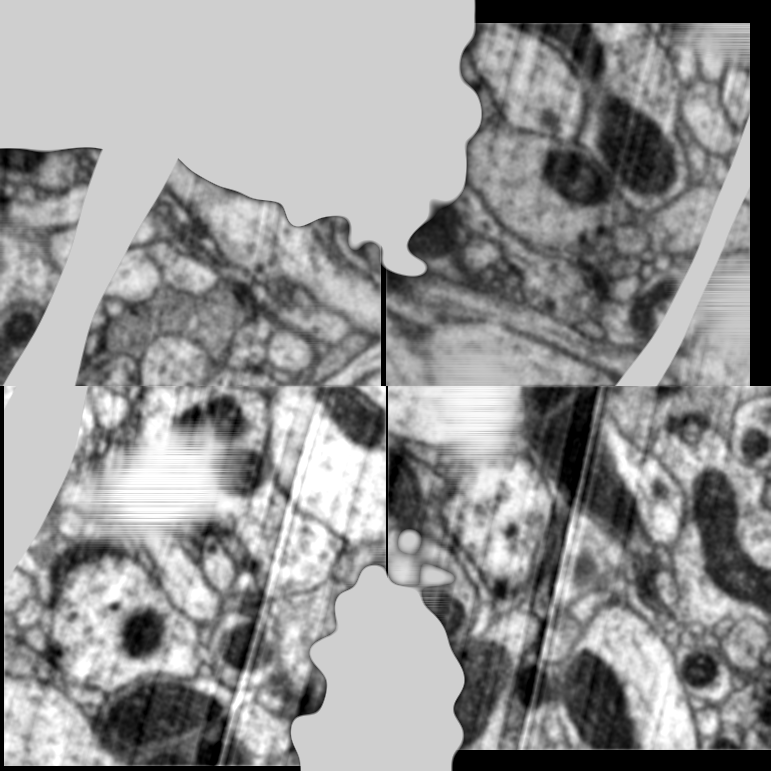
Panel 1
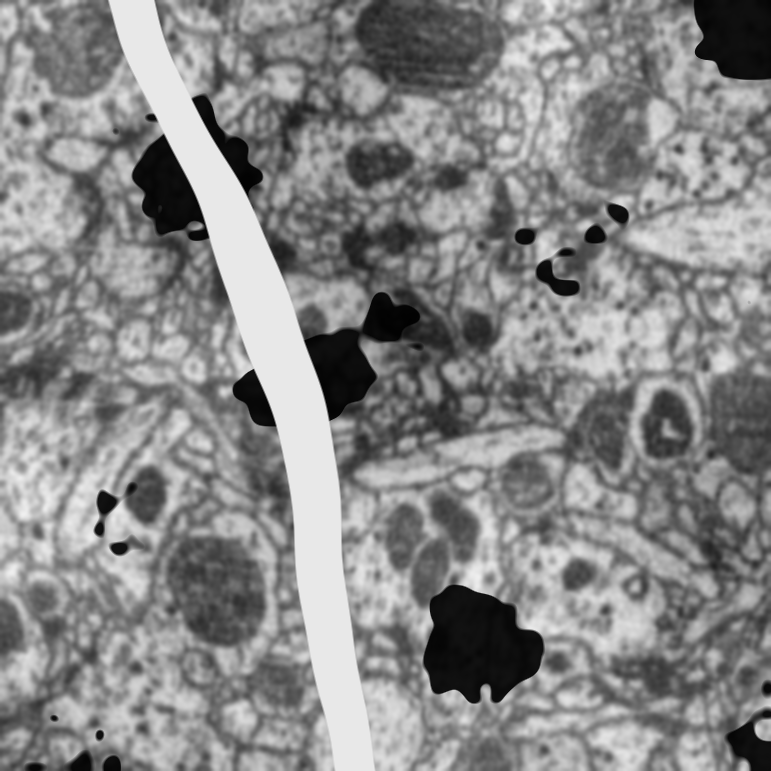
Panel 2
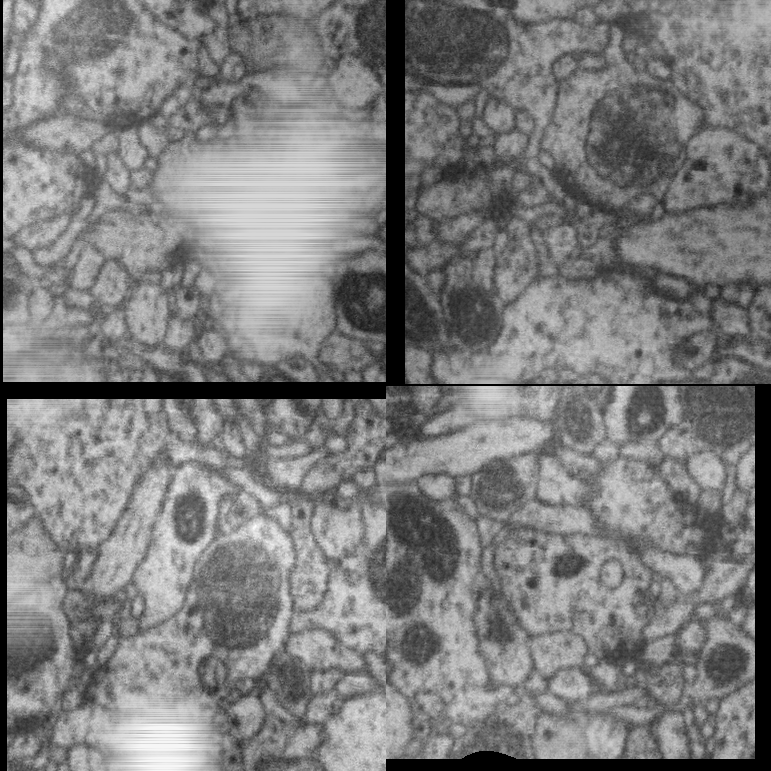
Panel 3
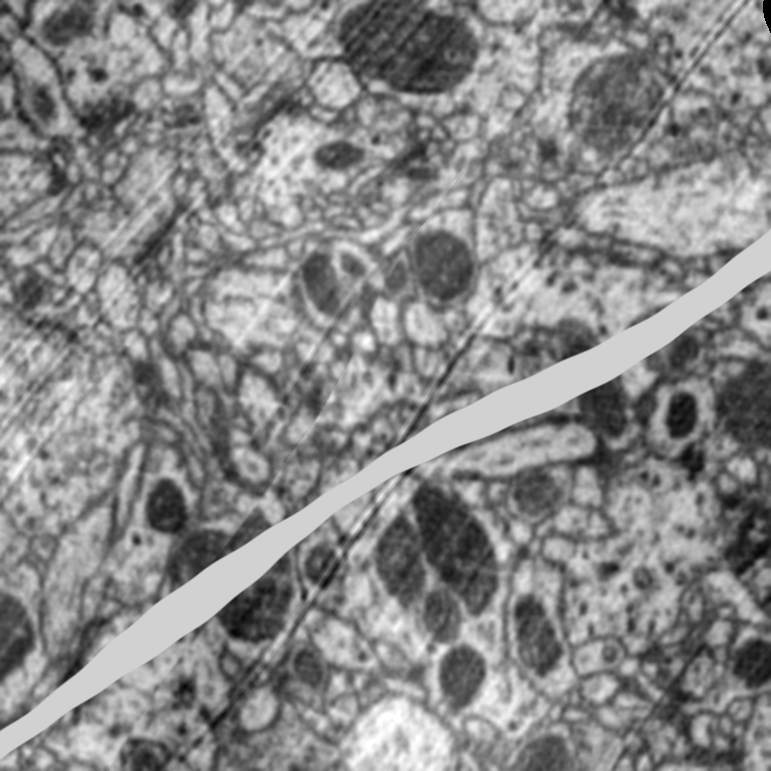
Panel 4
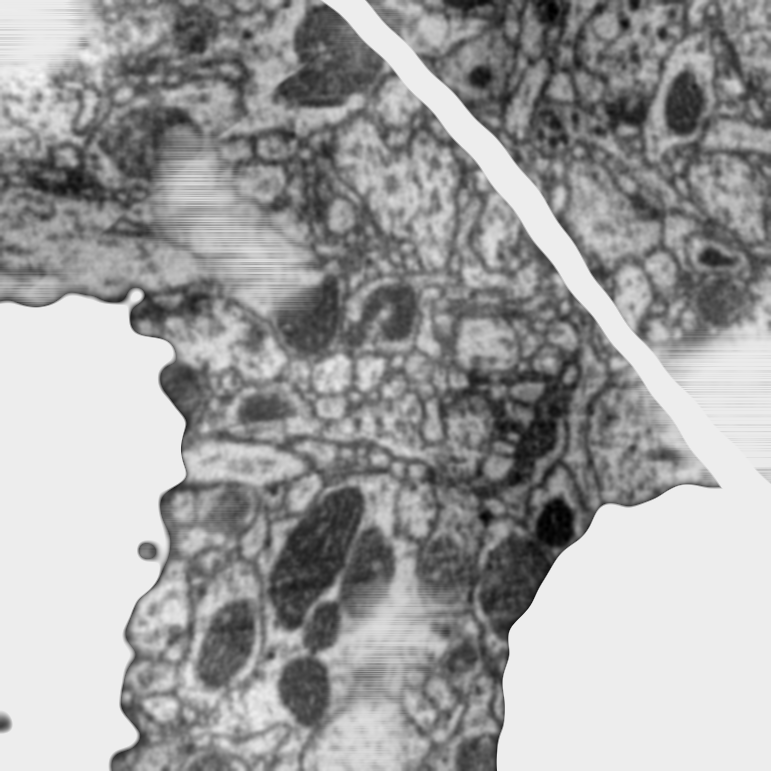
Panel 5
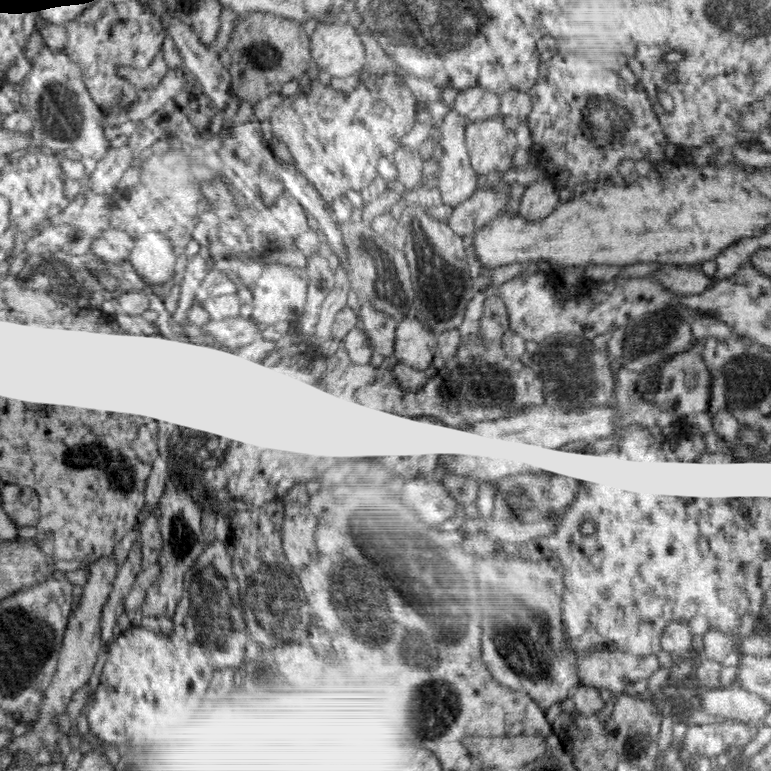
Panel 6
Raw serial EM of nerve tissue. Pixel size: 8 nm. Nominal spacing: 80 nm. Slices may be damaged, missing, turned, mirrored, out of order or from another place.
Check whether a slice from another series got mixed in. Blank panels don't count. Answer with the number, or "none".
1

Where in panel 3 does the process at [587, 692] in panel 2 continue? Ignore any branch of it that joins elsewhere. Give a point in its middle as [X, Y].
[574, 683]

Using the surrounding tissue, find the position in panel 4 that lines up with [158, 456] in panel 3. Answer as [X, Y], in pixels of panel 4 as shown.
[125, 431]

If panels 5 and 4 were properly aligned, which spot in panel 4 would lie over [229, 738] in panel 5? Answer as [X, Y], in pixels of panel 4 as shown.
[529, 724]

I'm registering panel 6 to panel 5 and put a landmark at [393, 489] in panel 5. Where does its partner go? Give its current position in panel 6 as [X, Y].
[317, 513]

